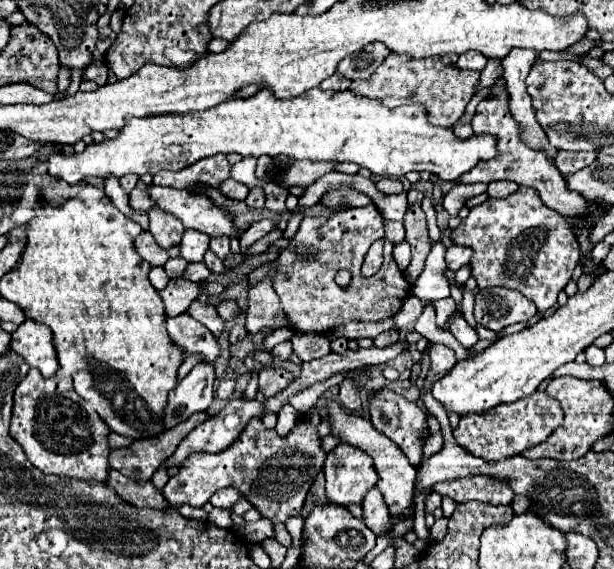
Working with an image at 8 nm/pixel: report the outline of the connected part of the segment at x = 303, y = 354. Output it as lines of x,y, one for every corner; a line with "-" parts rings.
293,334
291,342
293,342
293,352
303,362
323,358
325,354
331,352
329,338
325,334

